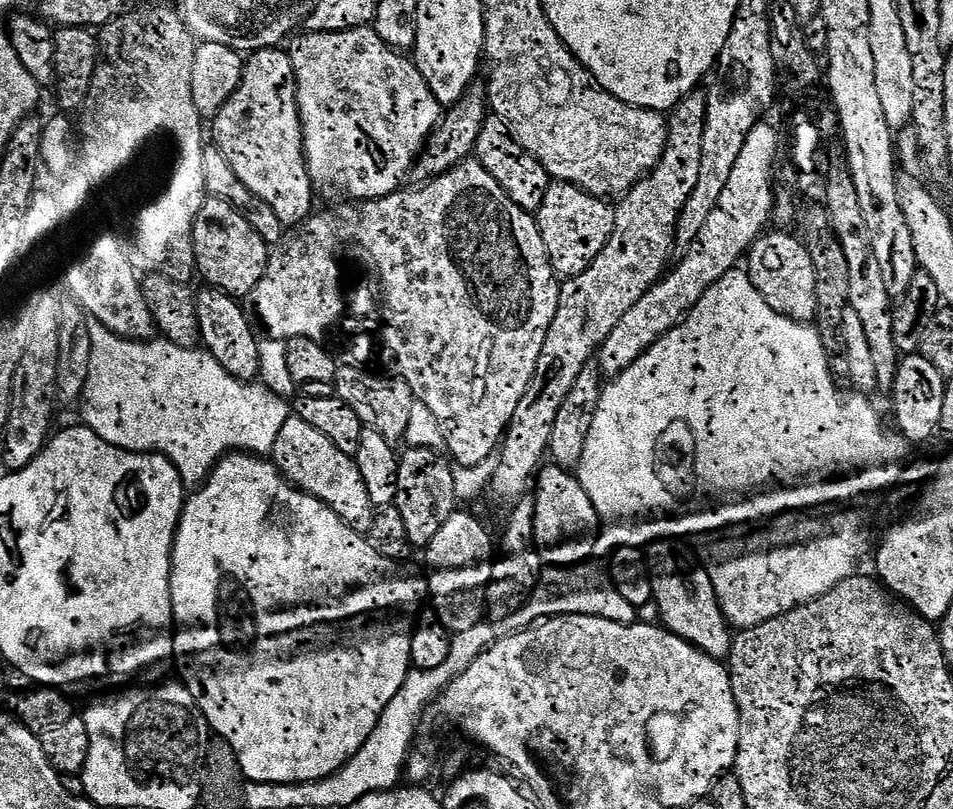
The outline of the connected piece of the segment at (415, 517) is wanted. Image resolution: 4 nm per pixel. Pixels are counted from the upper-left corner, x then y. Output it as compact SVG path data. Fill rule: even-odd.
M408 448L405 453L400 456L398 494L394 506L406 522L407 543L424 550L434 534L438 534L438 530L442 530L442 526L446 526L449 518L458 511L456 473L453 465L447 459L444 461L437 449Z

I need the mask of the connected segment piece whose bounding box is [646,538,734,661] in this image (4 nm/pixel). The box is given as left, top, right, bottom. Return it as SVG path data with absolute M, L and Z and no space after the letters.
M680 538L656 540L647 545L648 569L652 572L652 598L654 608L660 611L663 627L680 636L687 644L723 661L732 649L733 629L724 618L718 598L714 594L714 582L710 578L705 561L691 548L691 543Z

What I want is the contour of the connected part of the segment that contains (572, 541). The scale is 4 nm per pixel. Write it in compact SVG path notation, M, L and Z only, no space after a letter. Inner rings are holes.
M541 467L534 480L534 495L534 534L541 561L548 566L583 565L589 559L587 556L596 552L600 516L596 513L594 502L590 502L590 494L586 494L581 486L579 475L567 468Z

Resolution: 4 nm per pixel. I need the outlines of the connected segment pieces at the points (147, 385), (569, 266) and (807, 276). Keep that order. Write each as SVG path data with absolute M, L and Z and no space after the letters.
M100 330L92 337L92 368L88 372L88 386L84 390L82 405L84 404L83 423L91 428L98 438L110 442L119 448L125 448L127 452L155 452L165 456L180 472L185 485L199 486L212 475L213 468L229 454L251 454L263 457L271 453L274 442L278 442L278 434L282 431L282 426L286 426L290 415L290 404L285 397L272 391L271 387L260 385L260 382L245 382L239 380L237 376L231 376L223 366L217 362L206 350L196 348L183 348L177 344L169 344L163 338L157 340L126 340L123 336L115 336L113 332Z
M549 183L546 199L538 213L540 233L550 254L552 269L557 277L567 278L582 274L606 246L616 225L616 208L607 199L591 196L576 184Z
M772 230L761 235L746 257L746 271L758 294L770 302L770 310L778 310L778 314L786 318L807 324L815 321L820 310L820 299L816 293L818 278L814 274L814 262L808 247L799 235L791 236L790 233L788 230Z

